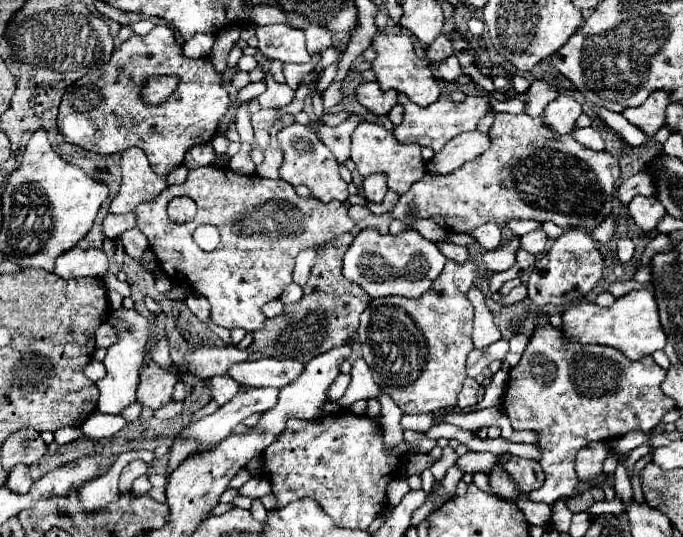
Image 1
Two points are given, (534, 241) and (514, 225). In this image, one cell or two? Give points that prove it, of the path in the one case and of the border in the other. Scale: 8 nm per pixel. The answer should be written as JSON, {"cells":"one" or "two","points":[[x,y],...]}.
{"cells":"two","points":[[520,237],[525,236],[525,234],[529,234],[529,232],[543,229]]}

